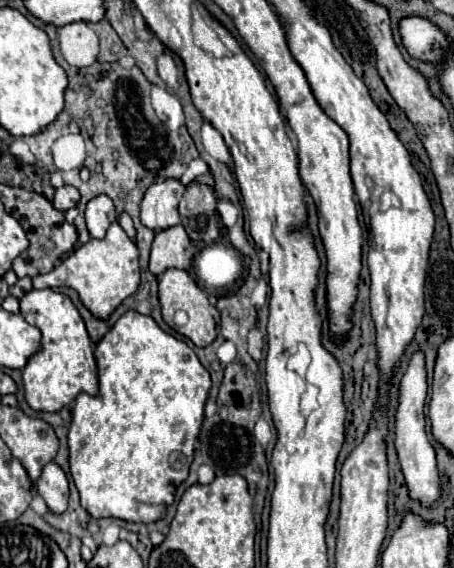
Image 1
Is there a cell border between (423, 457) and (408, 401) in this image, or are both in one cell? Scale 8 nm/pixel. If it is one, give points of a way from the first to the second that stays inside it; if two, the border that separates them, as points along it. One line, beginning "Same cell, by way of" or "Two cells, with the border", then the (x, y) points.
Same cell, by way of (412, 429)

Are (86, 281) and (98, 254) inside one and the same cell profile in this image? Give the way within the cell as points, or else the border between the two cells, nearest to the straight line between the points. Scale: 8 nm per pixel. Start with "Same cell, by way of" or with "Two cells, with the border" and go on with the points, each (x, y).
Same cell, by way of (97, 269)

